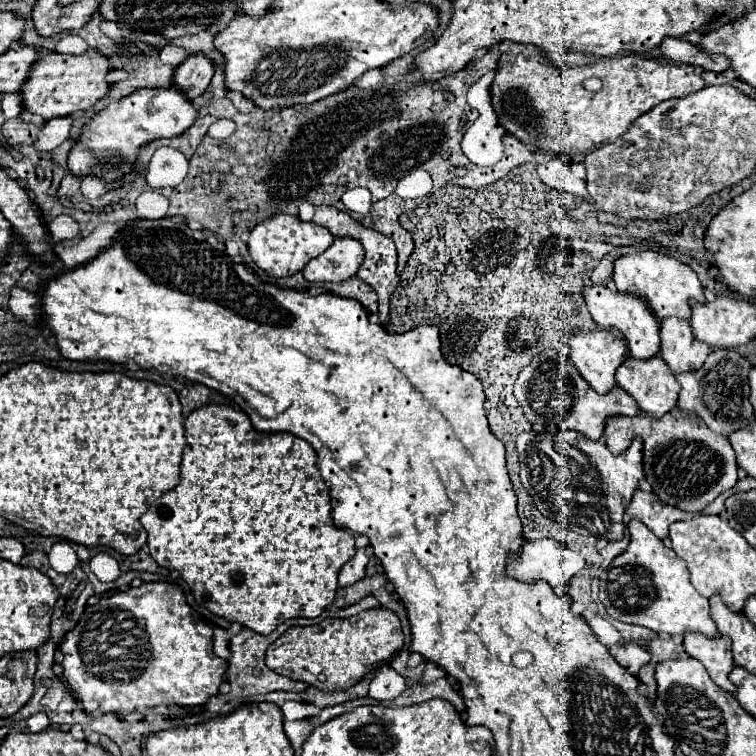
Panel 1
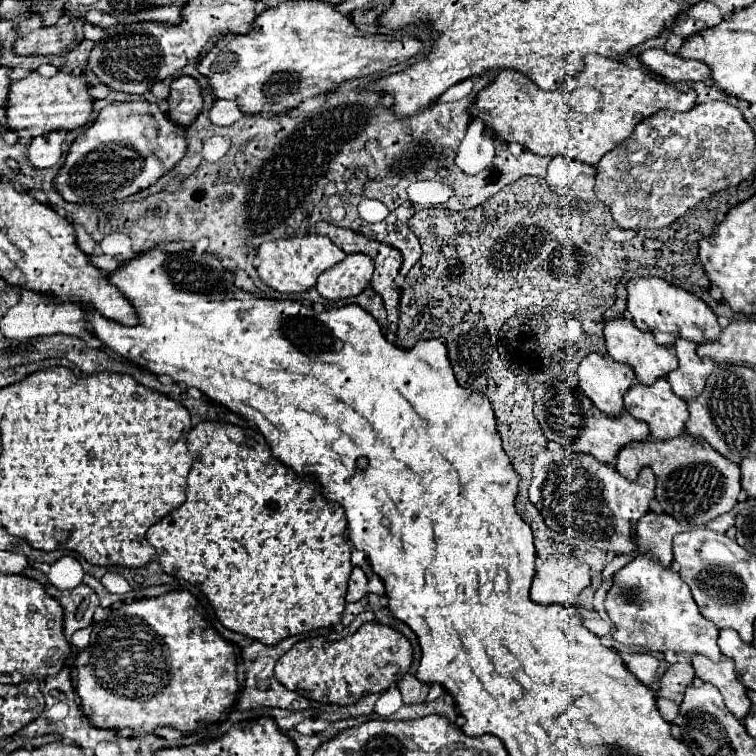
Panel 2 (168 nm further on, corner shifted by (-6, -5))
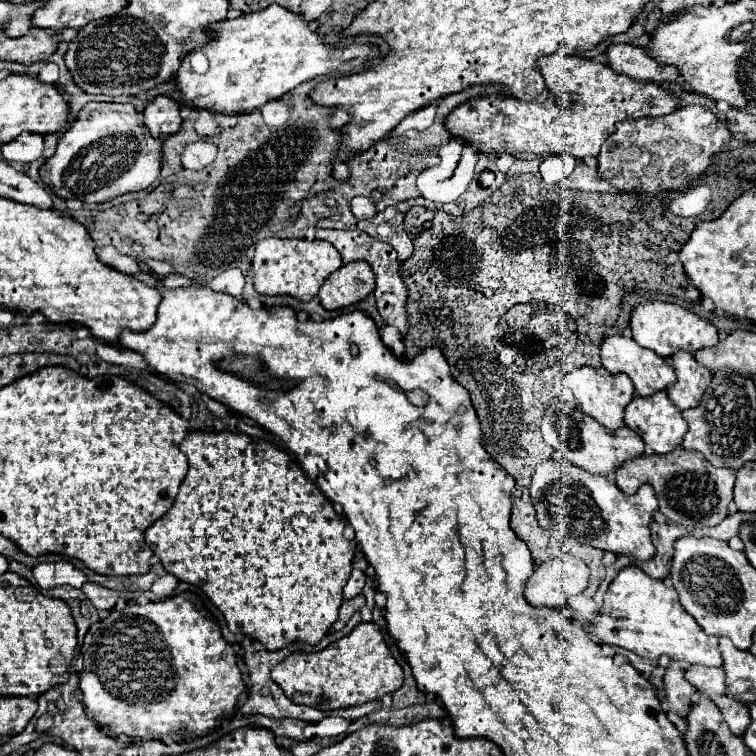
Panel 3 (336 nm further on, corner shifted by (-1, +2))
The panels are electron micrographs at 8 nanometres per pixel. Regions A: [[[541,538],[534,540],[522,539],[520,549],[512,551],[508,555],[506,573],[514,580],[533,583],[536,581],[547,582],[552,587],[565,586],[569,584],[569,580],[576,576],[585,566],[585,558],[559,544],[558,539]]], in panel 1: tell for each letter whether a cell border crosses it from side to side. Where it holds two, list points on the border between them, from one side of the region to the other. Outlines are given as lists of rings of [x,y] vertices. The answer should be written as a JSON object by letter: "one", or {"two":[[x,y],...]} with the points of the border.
{"A":"one"}

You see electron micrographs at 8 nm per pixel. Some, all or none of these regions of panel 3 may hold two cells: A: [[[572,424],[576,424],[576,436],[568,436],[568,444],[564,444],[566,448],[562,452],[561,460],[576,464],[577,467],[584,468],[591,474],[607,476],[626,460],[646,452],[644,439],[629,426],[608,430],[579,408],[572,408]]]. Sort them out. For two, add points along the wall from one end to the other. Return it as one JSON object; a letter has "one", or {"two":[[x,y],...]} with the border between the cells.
{"A":"one"}

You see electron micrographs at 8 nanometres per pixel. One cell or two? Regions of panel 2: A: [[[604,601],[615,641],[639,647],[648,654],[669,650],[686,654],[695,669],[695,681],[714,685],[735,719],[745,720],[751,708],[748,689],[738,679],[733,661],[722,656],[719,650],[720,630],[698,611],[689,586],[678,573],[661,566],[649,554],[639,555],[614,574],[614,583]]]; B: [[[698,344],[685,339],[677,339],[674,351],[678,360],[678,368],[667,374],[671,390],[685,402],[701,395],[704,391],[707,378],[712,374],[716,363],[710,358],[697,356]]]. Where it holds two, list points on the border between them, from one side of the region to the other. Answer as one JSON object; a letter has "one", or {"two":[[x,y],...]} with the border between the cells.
{"A":{"two":[[722,656],[717,662],[713,662],[702,654],[693,654],[689,657]]},"B":"one"}

